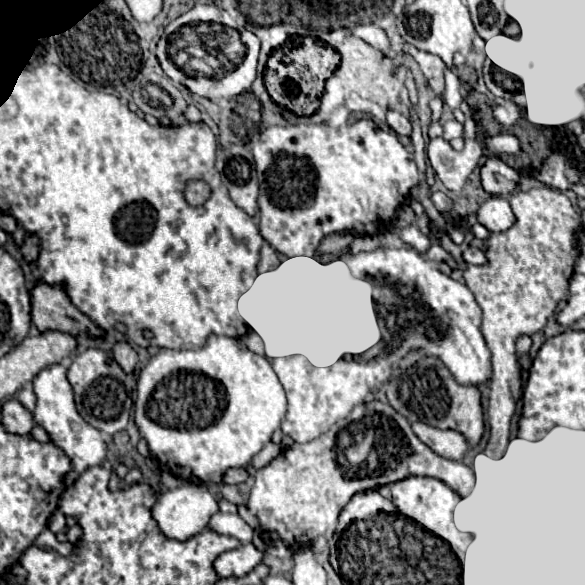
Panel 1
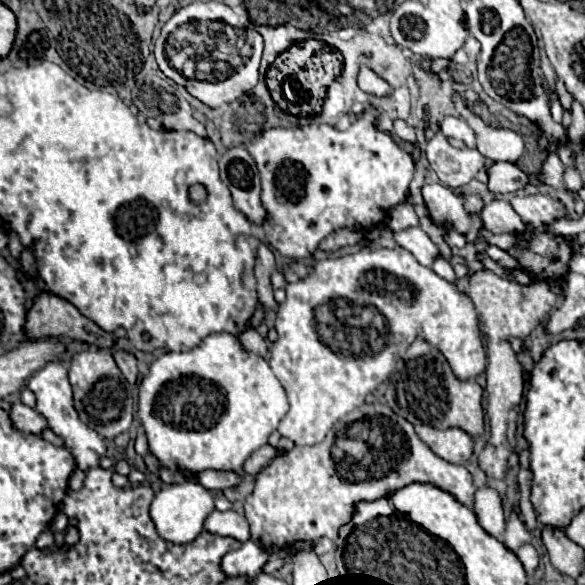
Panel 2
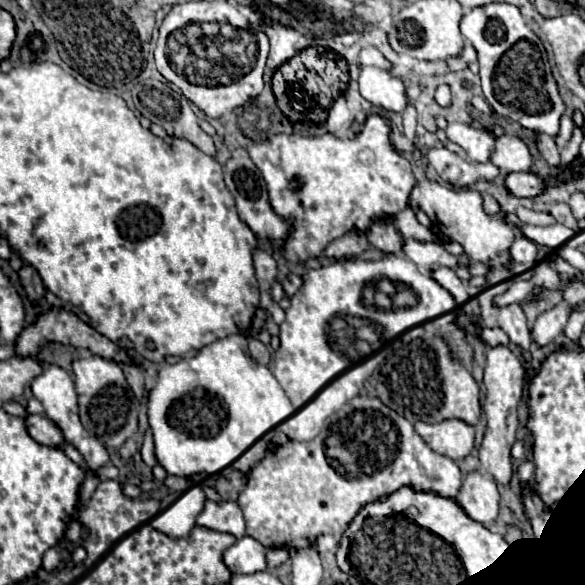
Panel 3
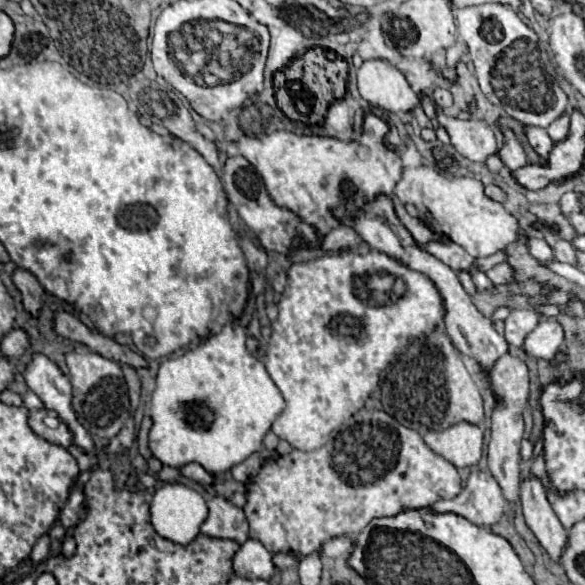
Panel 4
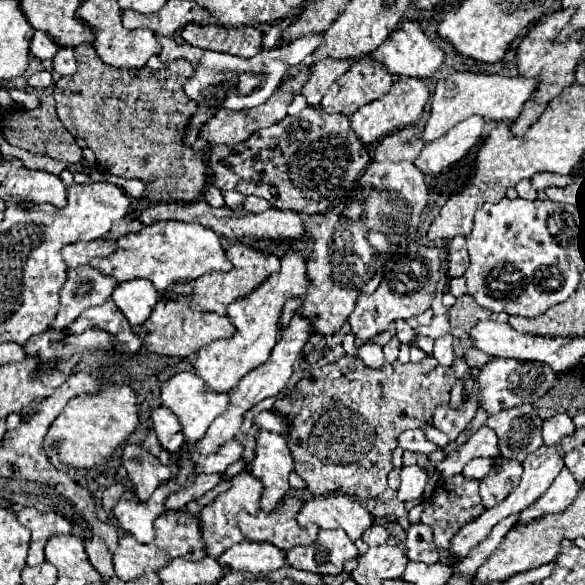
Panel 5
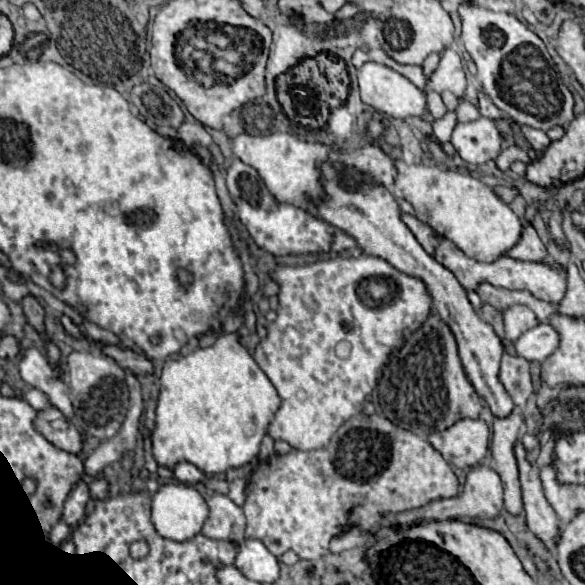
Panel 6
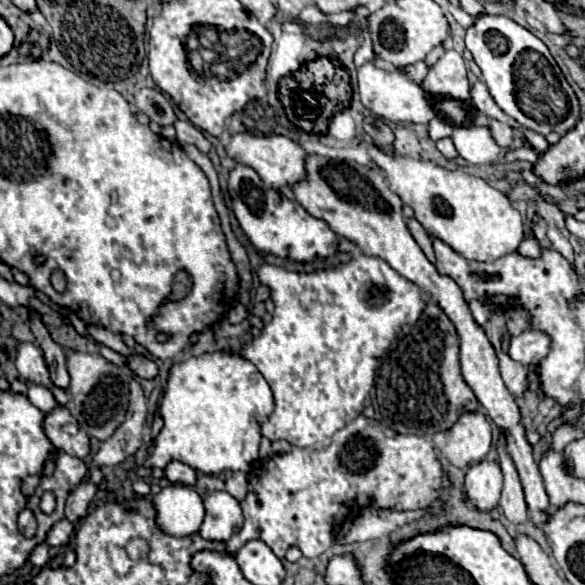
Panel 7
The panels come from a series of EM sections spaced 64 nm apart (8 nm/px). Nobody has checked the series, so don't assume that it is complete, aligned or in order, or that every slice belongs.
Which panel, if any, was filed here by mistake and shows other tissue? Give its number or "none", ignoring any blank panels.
5

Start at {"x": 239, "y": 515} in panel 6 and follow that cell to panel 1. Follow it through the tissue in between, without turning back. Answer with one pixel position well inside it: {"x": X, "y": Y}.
{"x": 227, "y": 524}

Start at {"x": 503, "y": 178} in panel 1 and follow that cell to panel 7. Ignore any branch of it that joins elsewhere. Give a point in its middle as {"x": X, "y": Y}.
{"x": 569, "y": 161}

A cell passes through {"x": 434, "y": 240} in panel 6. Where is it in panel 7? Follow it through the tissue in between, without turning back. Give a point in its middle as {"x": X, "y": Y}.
{"x": 426, "y": 243}

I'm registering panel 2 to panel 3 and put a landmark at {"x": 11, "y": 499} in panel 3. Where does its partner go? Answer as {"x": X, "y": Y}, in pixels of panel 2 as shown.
{"x": 4, "y": 489}

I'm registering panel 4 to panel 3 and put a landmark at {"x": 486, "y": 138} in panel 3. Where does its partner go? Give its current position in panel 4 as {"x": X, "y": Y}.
{"x": 481, "y": 131}

